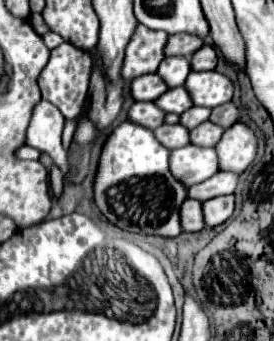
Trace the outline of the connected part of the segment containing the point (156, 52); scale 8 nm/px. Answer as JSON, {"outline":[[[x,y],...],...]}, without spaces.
{"outline":[[[137,26],[131,42],[125,50],[125,62],[123,62],[123,78],[133,80],[141,74],[155,72],[165,58],[165,44],[167,34],[159,30],[149,30],[147,26]]]}

